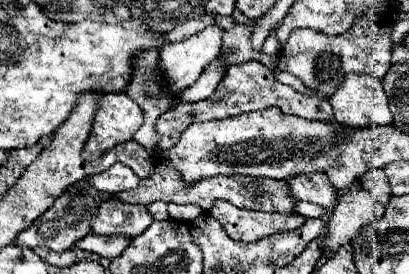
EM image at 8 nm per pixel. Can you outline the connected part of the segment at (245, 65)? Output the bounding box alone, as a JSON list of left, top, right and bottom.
[156,62,332,150]

